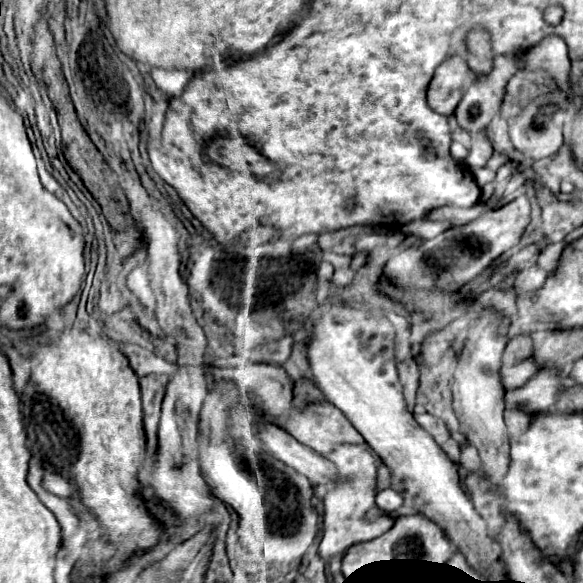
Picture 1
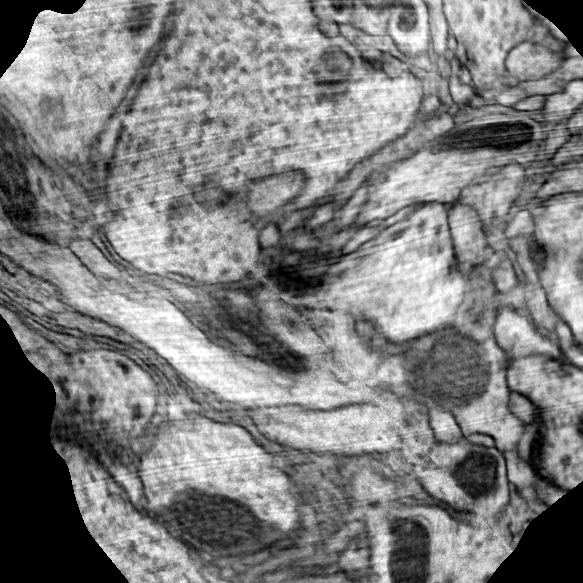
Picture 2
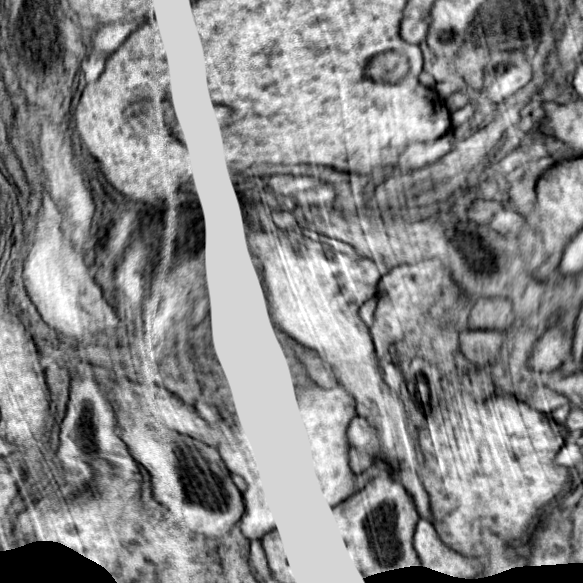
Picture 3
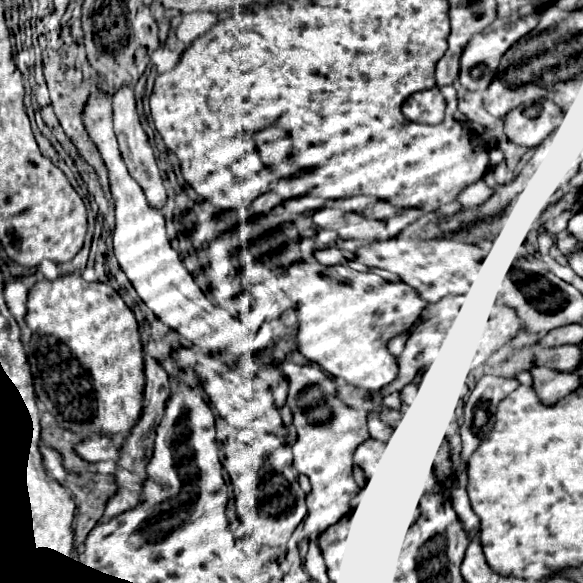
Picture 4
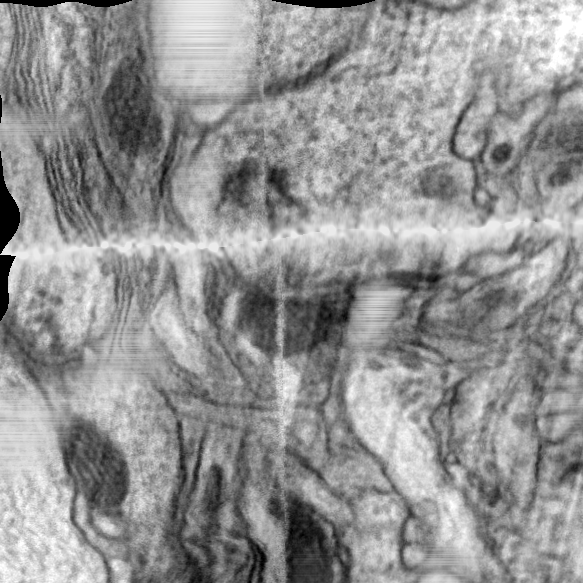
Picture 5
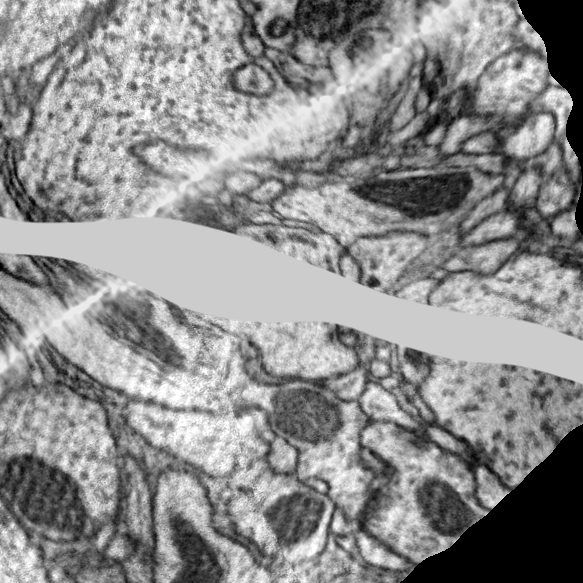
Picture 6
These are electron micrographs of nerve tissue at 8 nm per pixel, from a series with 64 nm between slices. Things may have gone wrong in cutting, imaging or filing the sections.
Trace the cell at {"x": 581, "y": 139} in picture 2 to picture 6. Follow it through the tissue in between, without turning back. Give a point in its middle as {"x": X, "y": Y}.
{"x": 502, "y": 226}

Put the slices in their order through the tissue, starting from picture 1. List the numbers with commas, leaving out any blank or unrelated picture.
1, 5, 3, 4, 6, 2

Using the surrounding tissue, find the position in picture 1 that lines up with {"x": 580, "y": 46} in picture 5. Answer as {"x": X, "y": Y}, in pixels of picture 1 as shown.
{"x": 548, "y": 1}

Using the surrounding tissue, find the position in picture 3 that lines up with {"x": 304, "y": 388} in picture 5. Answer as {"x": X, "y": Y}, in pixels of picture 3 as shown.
{"x": 177, "y": 313}

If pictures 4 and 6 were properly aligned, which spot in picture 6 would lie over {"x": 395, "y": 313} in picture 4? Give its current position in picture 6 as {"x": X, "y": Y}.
{"x": 331, "y": 261}

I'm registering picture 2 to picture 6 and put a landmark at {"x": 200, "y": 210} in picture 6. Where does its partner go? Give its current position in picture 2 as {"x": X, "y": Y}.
{"x": 288, "y": 270}

